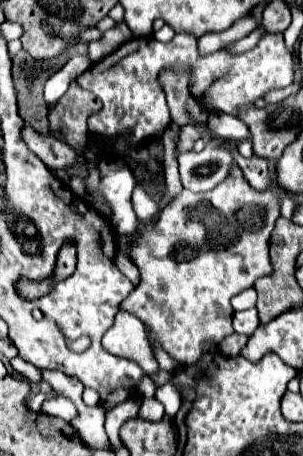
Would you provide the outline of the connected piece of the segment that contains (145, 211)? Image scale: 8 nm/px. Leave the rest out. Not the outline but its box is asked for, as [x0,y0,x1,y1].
[131,185,157,221]

